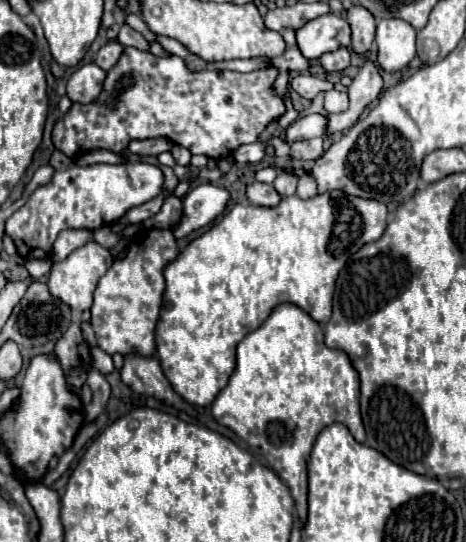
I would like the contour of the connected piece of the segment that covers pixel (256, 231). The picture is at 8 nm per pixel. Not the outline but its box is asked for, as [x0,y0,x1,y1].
[156,191,386,407]

